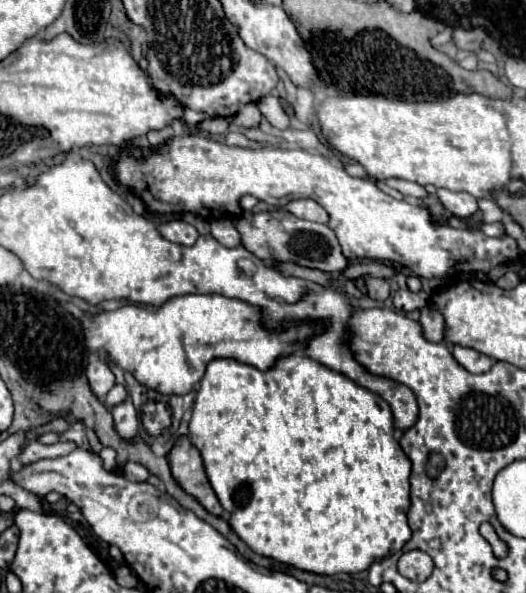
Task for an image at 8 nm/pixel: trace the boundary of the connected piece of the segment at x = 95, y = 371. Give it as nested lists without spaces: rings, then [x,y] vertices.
[[[91,360],[87,370],[85,370],[85,374],[89,378],[89,384],[91,384],[91,390],[95,392],[95,396],[99,400],[105,400],[107,392],[115,384],[115,376],[113,376],[111,368],[107,366],[107,362],[103,362],[103,360]]]

